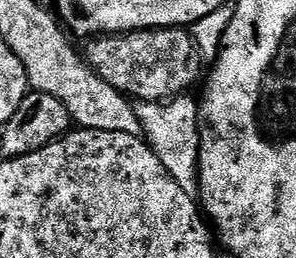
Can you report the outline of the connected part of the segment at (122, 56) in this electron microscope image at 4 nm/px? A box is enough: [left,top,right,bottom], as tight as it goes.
[85,26,205,102]

